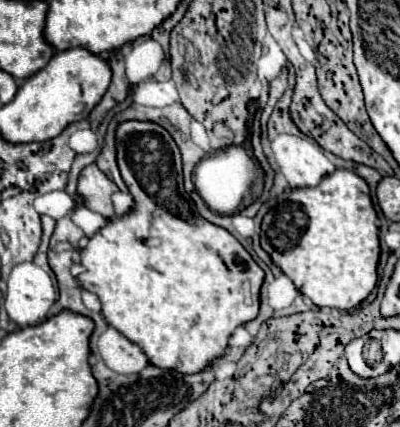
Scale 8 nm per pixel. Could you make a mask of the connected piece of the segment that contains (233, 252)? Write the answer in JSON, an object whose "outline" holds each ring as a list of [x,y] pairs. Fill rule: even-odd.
{"outline":[[[151,121],[121,123],[117,127],[117,163],[135,205],[125,217],[109,221],[87,241],[87,247],[81,249],[85,273],[79,275],[79,281],[83,289],[99,297],[101,313],[107,323],[137,343],[151,365],[177,373],[201,373],[207,365],[225,355],[231,333],[257,317],[265,273],[227,229],[199,215],[191,197],[183,191],[181,183],[175,181],[183,179],[181,155],[161,125]]]}

